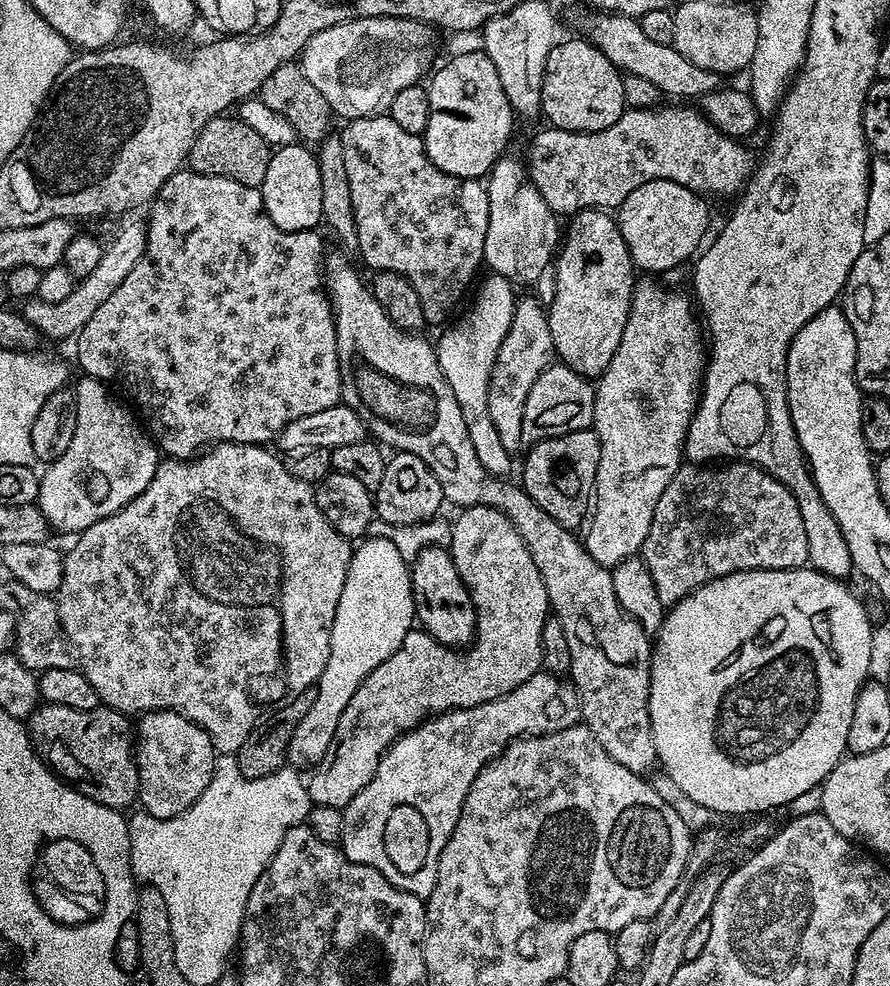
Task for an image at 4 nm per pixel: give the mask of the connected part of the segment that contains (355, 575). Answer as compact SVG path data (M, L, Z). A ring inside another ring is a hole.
M369 535L367 538L361 539L355 545L352 561L348 567L346 574L346 582L342 586L342 598L338 598L338 610L334 610L334 626L330 630L330 658L326 662L326 670L318 681L318 687L315 689L316 697L314 698L314 706L310 706L310 710L306 710L306 718L302 718L302 722L298 722L298 730L294 730L294 738L290 738L290 746L288 747L287 763L297 770L304 770L304 767L315 766L320 763L321 758L326 754L326 750L330 746L330 742L334 742L334 730L338 730L338 718L342 718L342 710L346 710L346 706L350 703L350 698L354 698L354 690L358 690L358 686L362 686L362 682L375 668L382 662L386 662L386 658L390 658L390 654L394 654L394 650L398 650L398 646L402 646L402 642L406 638L406 634L413 631L414 621L416 620L416 607L414 606L414 598L412 597L412 574L410 571L409 561L404 561L404 556L400 553L400 548L392 540L387 540L384 536Z

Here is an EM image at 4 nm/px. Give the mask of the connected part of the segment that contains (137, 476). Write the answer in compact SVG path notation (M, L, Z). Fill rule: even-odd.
M81 375L79 379L74 384L78 406L74 438L70 438L66 454L43 469L38 501L49 529L71 534L84 532L94 522L138 498L150 486L150 478L154 478L162 459L156 441L141 427L137 417L112 397L109 385L93 376Z

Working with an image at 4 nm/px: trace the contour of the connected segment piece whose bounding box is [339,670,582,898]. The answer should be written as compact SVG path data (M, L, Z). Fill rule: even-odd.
M547 670L535 672L527 682L502 698L479 704L473 708L453 708L450 712L433 715L416 725L403 736L397 736L374 770L374 778L343 808L342 838L339 847L352 862L365 864L395 888L427 898L434 890L438 858L458 826L462 806L470 794L474 778L490 761L496 759L513 740L525 736L545 736L558 730L573 728L581 723L580 695L571 679ZM420 828L424 831L424 845L420 848Z

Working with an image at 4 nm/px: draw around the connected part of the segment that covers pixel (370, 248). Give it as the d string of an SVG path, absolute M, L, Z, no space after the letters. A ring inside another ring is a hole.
M391 115L367 116L357 120L349 120L343 125L344 132L340 136L340 141L346 154L346 178L350 178L350 202L354 202L354 222L356 223L356 248L360 256L376 272L397 272L402 274L418 290L418 298L422 298L422 310L424 311L425 321L429 325L443 325L456 308L456 303L464 296L464 291L468 287L473 287L472 279L476 276L476 271L484 264L484 247L486 246L486 226L490 222L490 202L488 201L487 187L480 180L467 180L458 178L454 174L446 174L430 162L430 158L424 149L424 142L421 137L414 134L406 134L398 122L392 120Z

